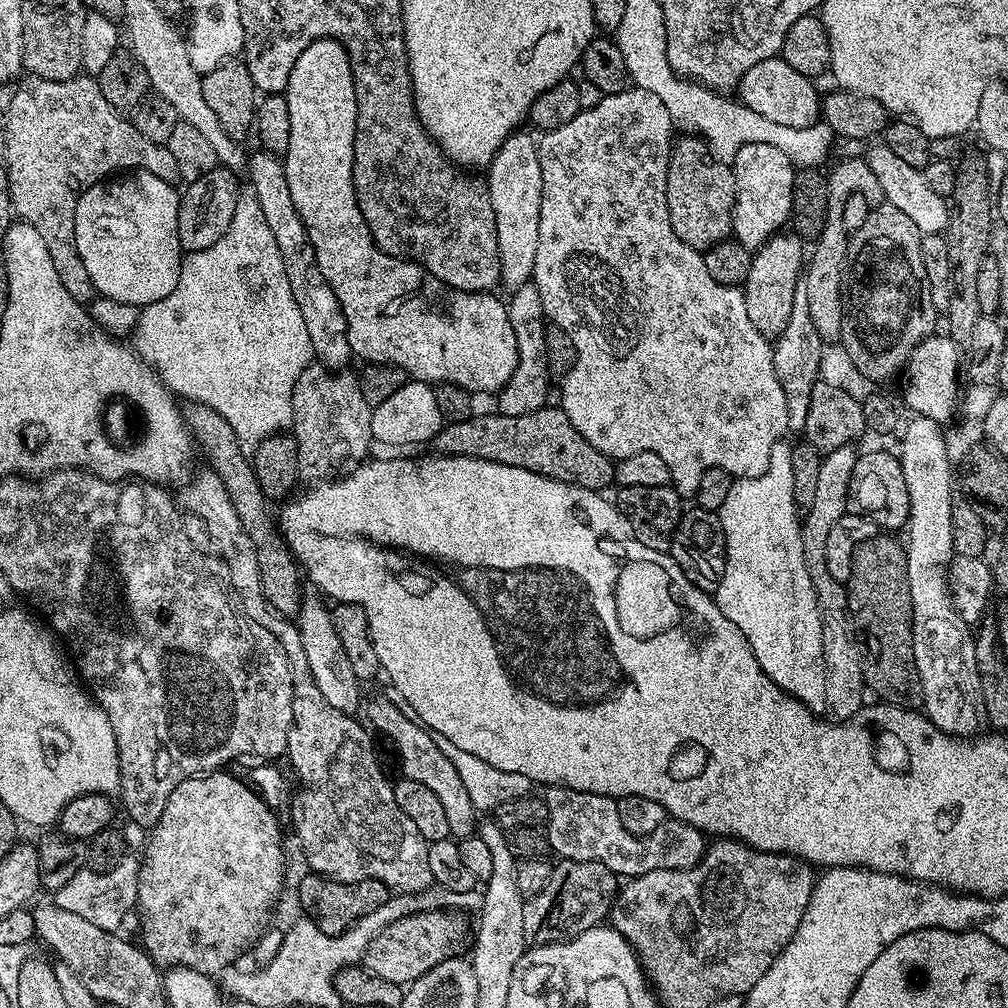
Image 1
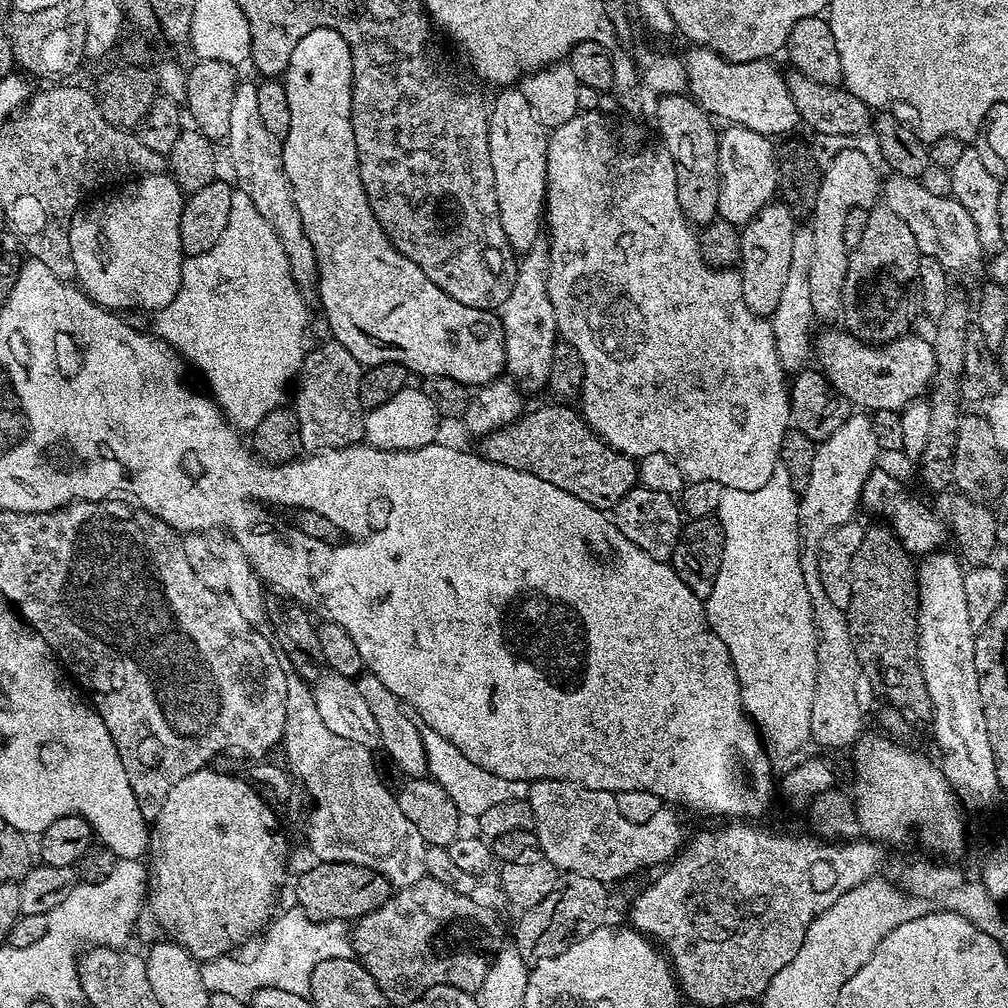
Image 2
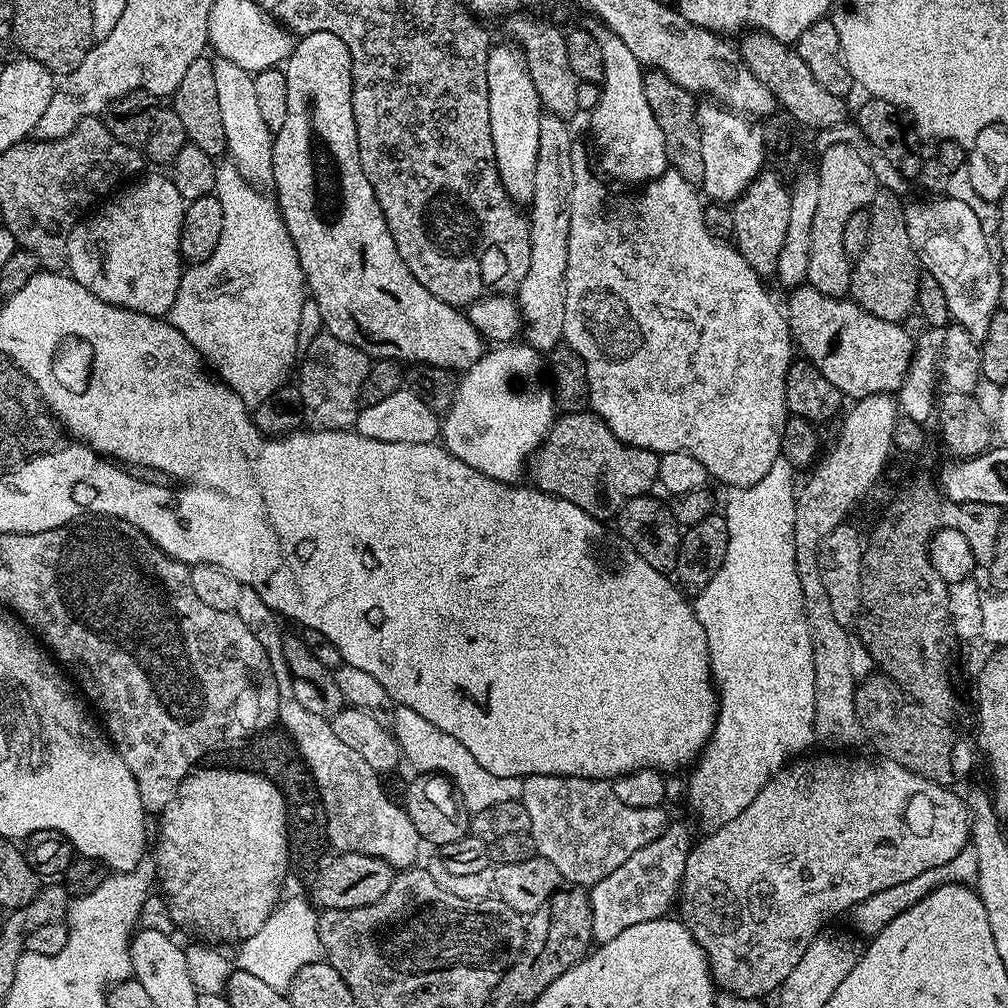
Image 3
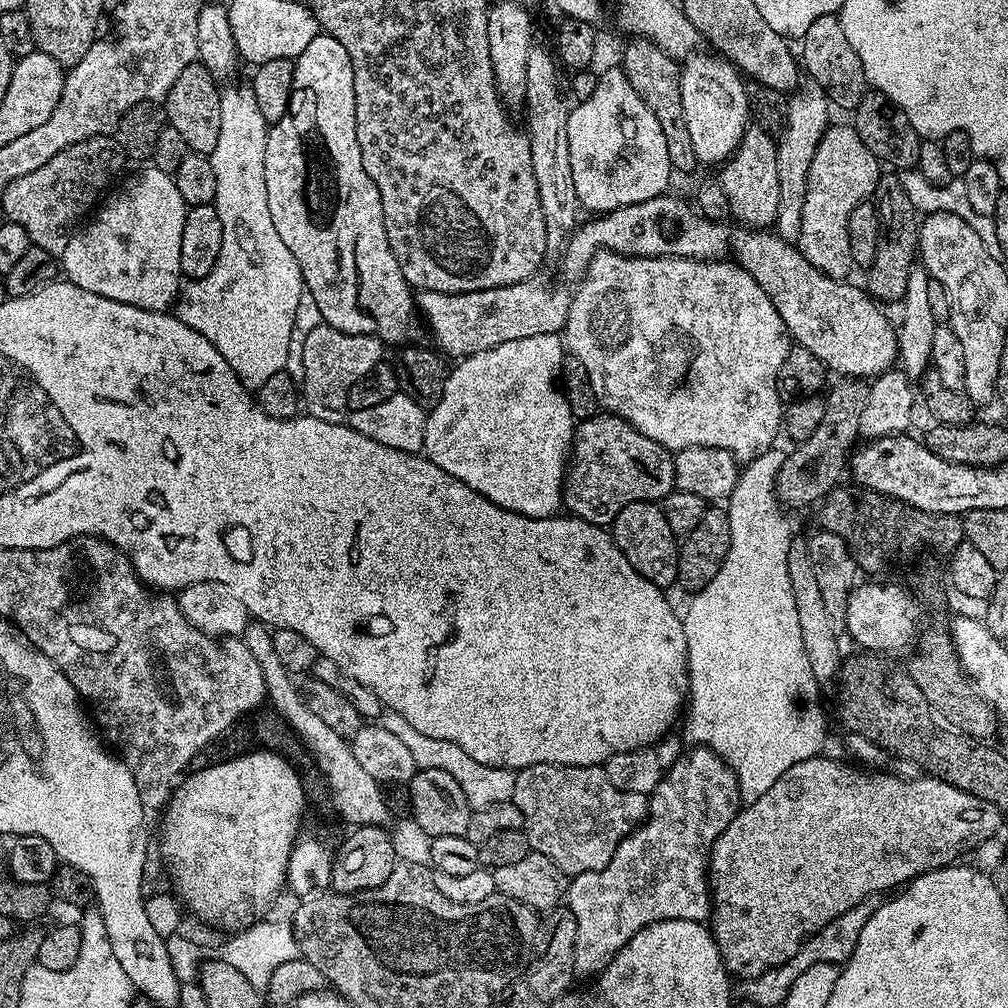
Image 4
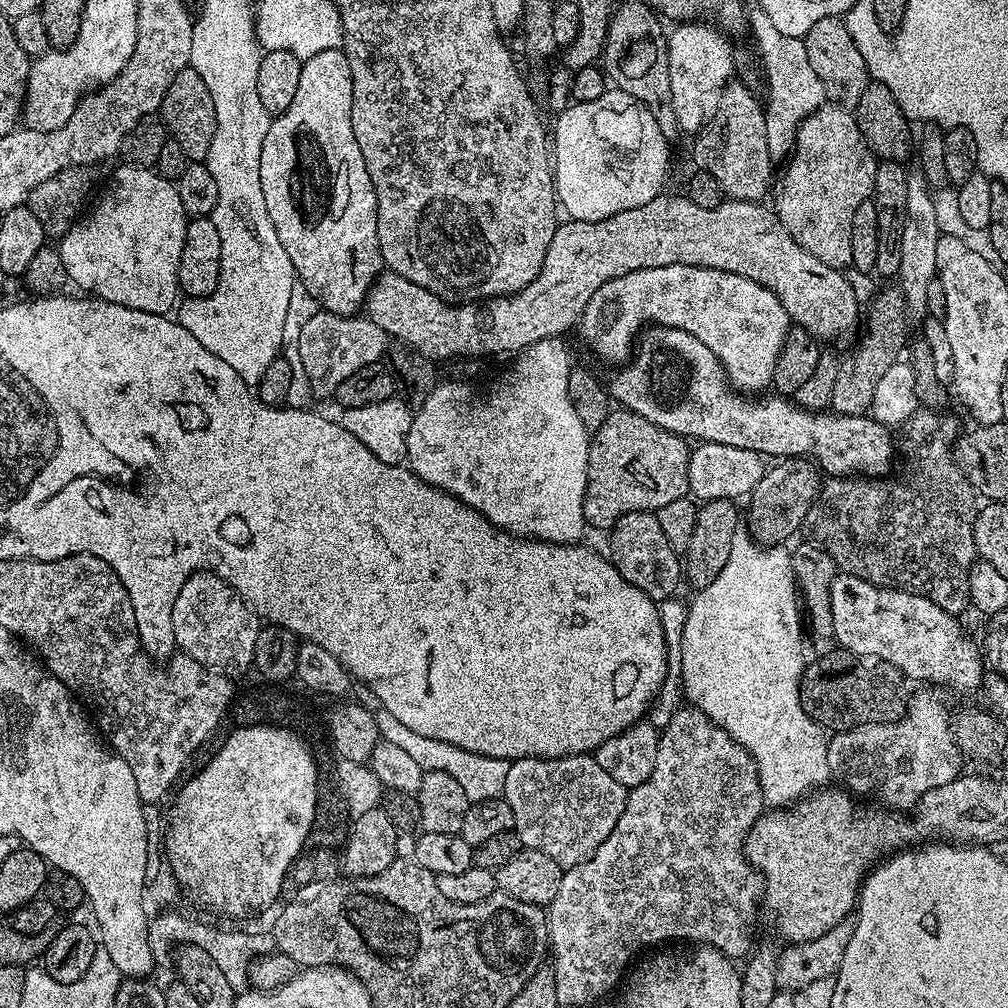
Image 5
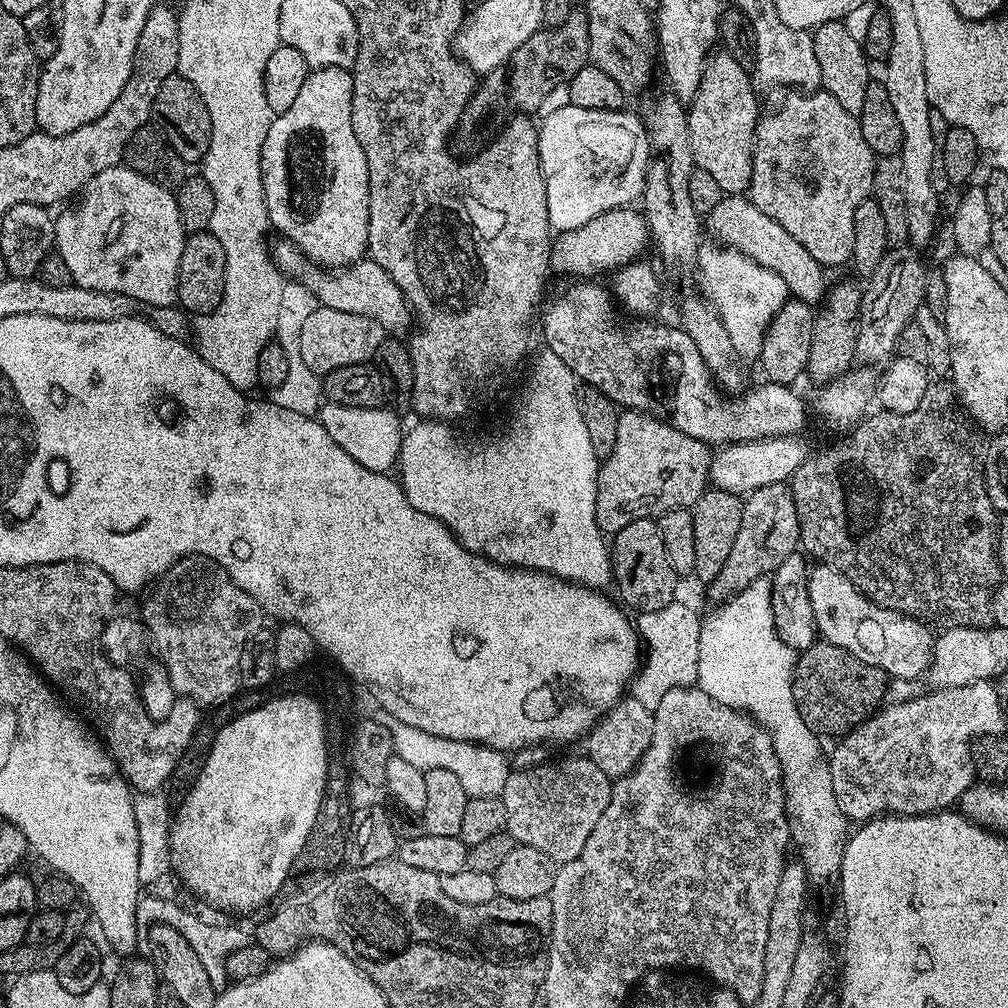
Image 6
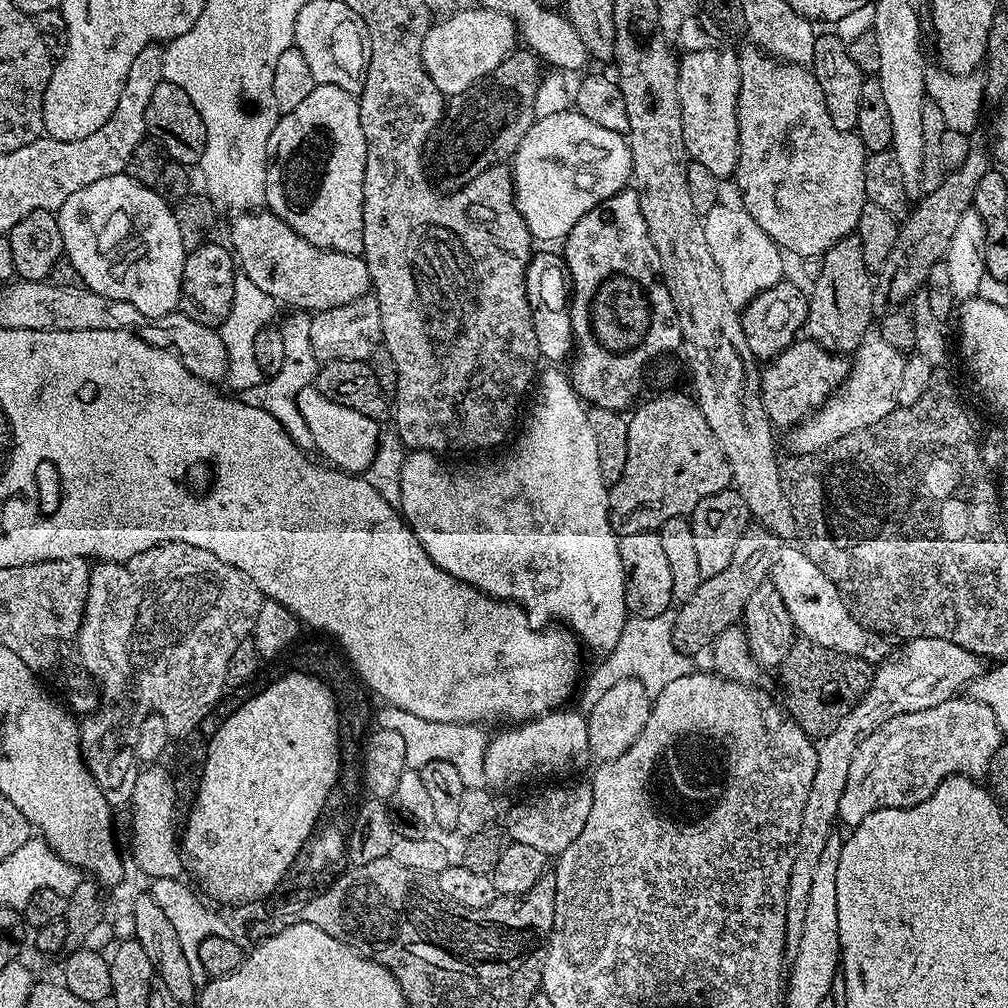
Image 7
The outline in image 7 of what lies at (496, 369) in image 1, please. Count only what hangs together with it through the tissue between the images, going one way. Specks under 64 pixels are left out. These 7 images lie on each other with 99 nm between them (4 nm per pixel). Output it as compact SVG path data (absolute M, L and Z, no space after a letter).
M317 84L310 94L300 105L294 106L292 112L281 115L280 120L274 126L274 134L270 134L268 143L268 169L266 170L266 208L273 212L278 218L282 218L294 231L302 238L306 238L314 246L319 248L329 248L335 252L345 252L346 254L361 255L364 250L362 242L362 206L364 205L364 175L366 174L366 138L362 134L362 122L360 121L360 101L355 95L338 86L330 84Z

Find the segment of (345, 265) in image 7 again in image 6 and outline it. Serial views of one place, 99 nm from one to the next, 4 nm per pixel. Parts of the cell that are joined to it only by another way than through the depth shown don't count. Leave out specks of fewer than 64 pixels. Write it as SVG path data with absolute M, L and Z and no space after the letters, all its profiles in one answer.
M286 239L280 244L273 243L270 251L276 267L289 281L306 286L310 294L314 294L317 305L330 310L342 310L346 314L362 314L374 318L378 326L384 328L388 334L404 334L408 327L413 327L414 317L408 306L408 300L398 290L398 282L378 266L371 258L357 260L347 268L326 268L308 259L304 252Z

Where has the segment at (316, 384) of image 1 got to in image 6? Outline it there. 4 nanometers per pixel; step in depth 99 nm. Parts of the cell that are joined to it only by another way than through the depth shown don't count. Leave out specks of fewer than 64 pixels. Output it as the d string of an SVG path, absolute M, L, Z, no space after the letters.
M316 307L314 314L302 322L300 353L302 362L318 374L327 374L342 366L367 364L375 357L378 346L386 339L386 333L374 318L362 314L346 314L342 310Z

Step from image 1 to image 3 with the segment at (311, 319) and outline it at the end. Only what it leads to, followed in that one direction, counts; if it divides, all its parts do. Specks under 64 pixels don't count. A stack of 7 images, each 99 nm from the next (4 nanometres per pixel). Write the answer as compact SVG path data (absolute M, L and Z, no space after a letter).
M217 57L213 61L214 83L217 84L218 108L221 111L223 136L228 141L226 149L230 162L245 181L259 188L266 188L273 180L274 134L259 113L255 96L254 74L228 59Z

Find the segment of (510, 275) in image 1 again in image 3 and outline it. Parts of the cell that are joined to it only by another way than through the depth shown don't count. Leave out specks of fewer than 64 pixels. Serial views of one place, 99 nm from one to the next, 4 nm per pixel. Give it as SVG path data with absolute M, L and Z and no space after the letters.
M493 43L486 58L486 82L490 98L490 138L494 138L494 162L498 166L498 178L504 187L504 195L515 200L517 205L528 206L534 194L534 170L538 166L538 122L542 115L538 90L530 79L526 58L515 43Z

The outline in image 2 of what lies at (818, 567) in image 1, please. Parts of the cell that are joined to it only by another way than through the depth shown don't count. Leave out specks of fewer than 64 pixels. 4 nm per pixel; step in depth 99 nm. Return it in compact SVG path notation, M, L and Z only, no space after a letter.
M852 414L846 422L830 434L830 438L819 441L814 454L814 466L810 466L810 482L804 492L799 493L800 509L798 510L798 524L800 525L800 561L802 562L802 574L806 578L806 590L810 594L810 606L813 608L822 598L824 602L830 602L829 595L826 594L826 586L822 586L822 578L818 570L818 554L820 553L820 543L830 530L842 524L847 524L853 519L856 508L861 507L861 496L863 494L863 484L867 476L878 467L878 461L882 453L878 446L876 437L876 426L872 423L871 415Z

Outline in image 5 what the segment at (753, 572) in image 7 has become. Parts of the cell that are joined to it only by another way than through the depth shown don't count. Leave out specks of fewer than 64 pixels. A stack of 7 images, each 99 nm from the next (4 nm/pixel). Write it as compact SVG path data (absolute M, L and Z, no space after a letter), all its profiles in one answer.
M784 458L765 471L764 477L754 486L747 501L746 528L753 540L761 546L780 546L805 527L810 506L820 491L822 472L811 459Z

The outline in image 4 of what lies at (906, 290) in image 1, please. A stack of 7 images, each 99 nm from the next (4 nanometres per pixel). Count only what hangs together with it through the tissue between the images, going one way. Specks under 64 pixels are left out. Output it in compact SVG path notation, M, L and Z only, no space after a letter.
M896 174L881 175L876 184L874 203L880 219L880 241L876 247L874 262L866 269L866 291L876 302L900 302L906 294L906 278L910 278L910 270L914 266L914 257L918 252L918 214L906 190L902 190L902 182Z

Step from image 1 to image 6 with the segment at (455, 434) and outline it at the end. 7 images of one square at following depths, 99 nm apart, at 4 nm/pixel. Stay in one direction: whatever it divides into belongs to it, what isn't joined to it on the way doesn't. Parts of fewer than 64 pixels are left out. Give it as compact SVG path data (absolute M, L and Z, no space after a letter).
M631 410L621 411L618 418L618 434L614 438L614 446L608 451L608 455L600 460L598 490L596 491L596 521L598 522L600 531L605 534L615 534L618 530L622 530L622 526L630 526L630 522L659 518L662 514L666 514L675 508L691 509L692 505L698 502L700 495L709 487L708 471L712 465L712 458L713 453L710 451L709 445L702 443L698 438L692 438L690 434L684 434L682 430L670 426L665 420L659 420L652 413L634 412Z

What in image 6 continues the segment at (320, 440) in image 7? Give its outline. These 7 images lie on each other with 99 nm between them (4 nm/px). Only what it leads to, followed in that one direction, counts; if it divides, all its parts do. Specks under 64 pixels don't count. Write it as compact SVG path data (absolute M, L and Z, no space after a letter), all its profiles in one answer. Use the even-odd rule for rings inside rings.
M331 402L320 405L318 419L320 424L366 470L374 470L385 474L391 473L397 467L400 458L400 447L404 441L405 429L400 428L400 420L391 407L359 408L358 406L342 406ZM392 468L392 469L391 469Z

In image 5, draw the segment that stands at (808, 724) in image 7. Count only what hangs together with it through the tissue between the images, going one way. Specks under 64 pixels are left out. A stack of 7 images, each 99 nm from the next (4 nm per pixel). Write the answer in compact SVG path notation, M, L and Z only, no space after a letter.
M835 650L820 656L804 669L800 703L814 723L829 733L850 731L867 724L881 724L906 708L906 678L890 662L865 662L850 652Z

